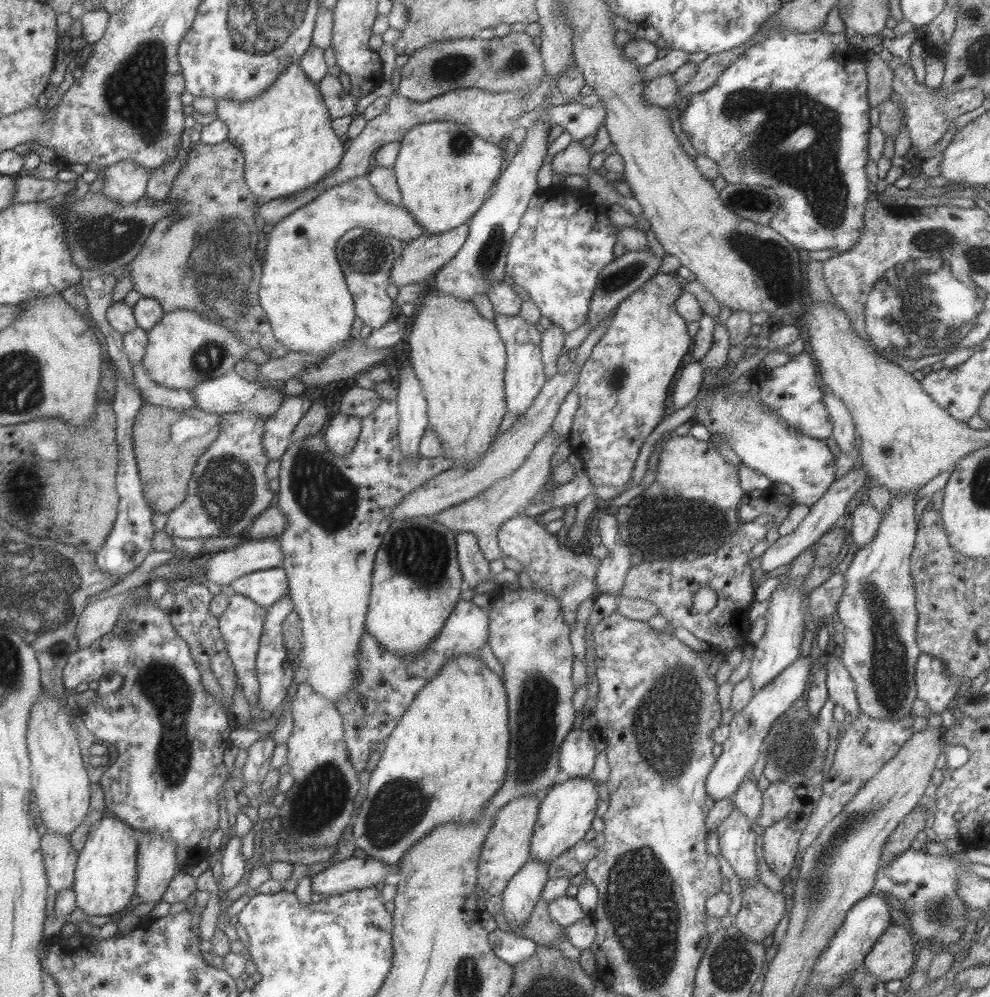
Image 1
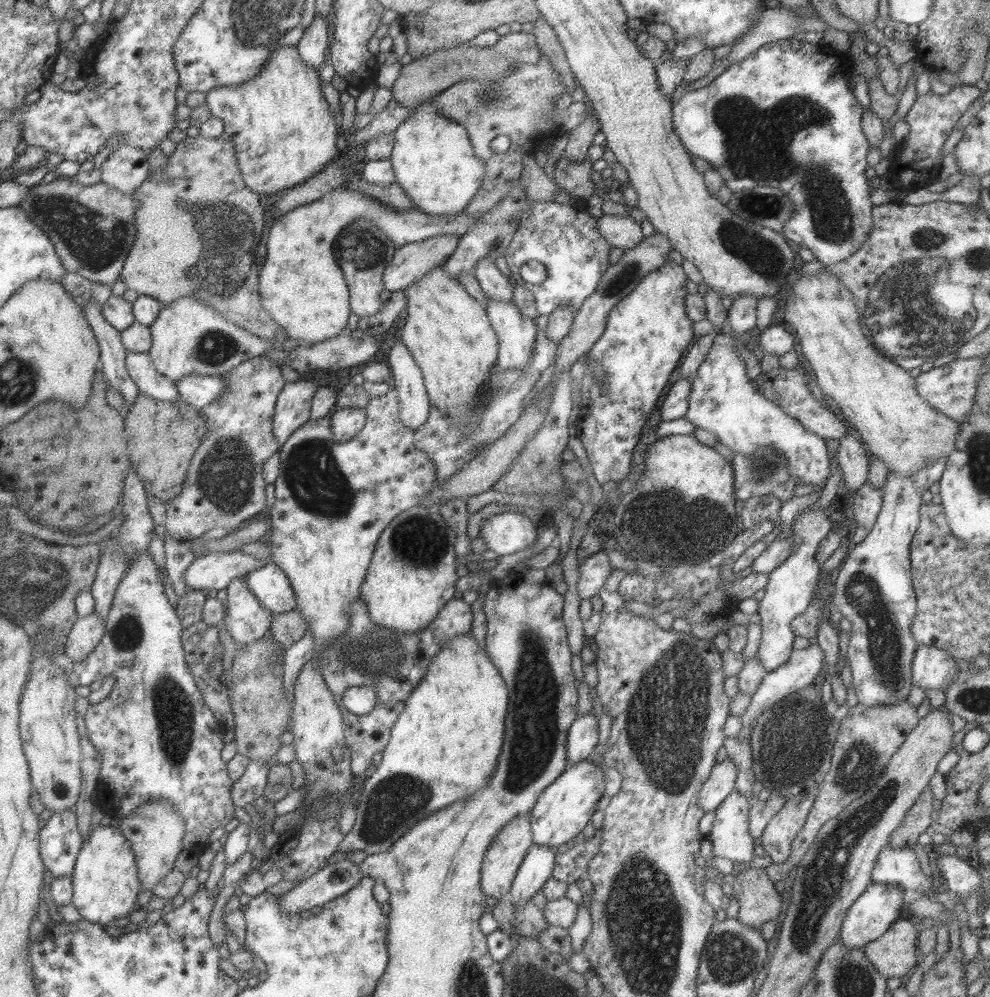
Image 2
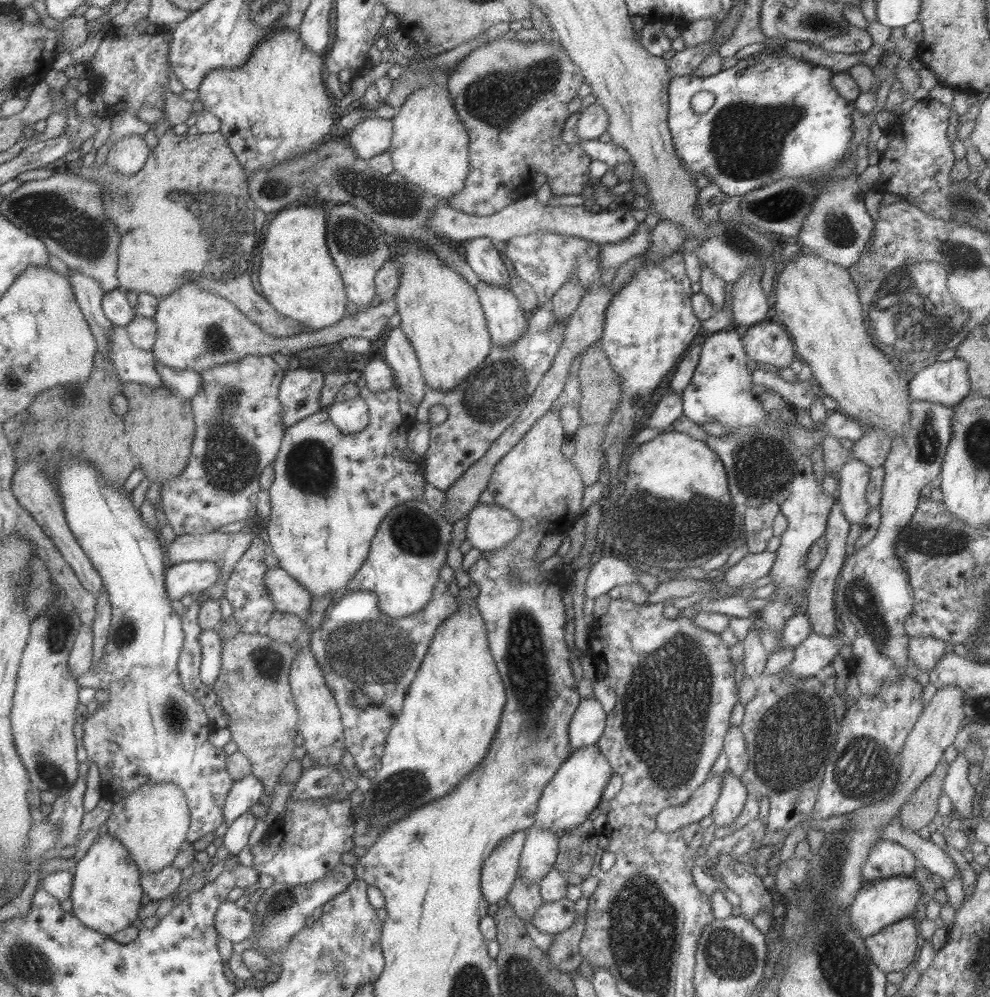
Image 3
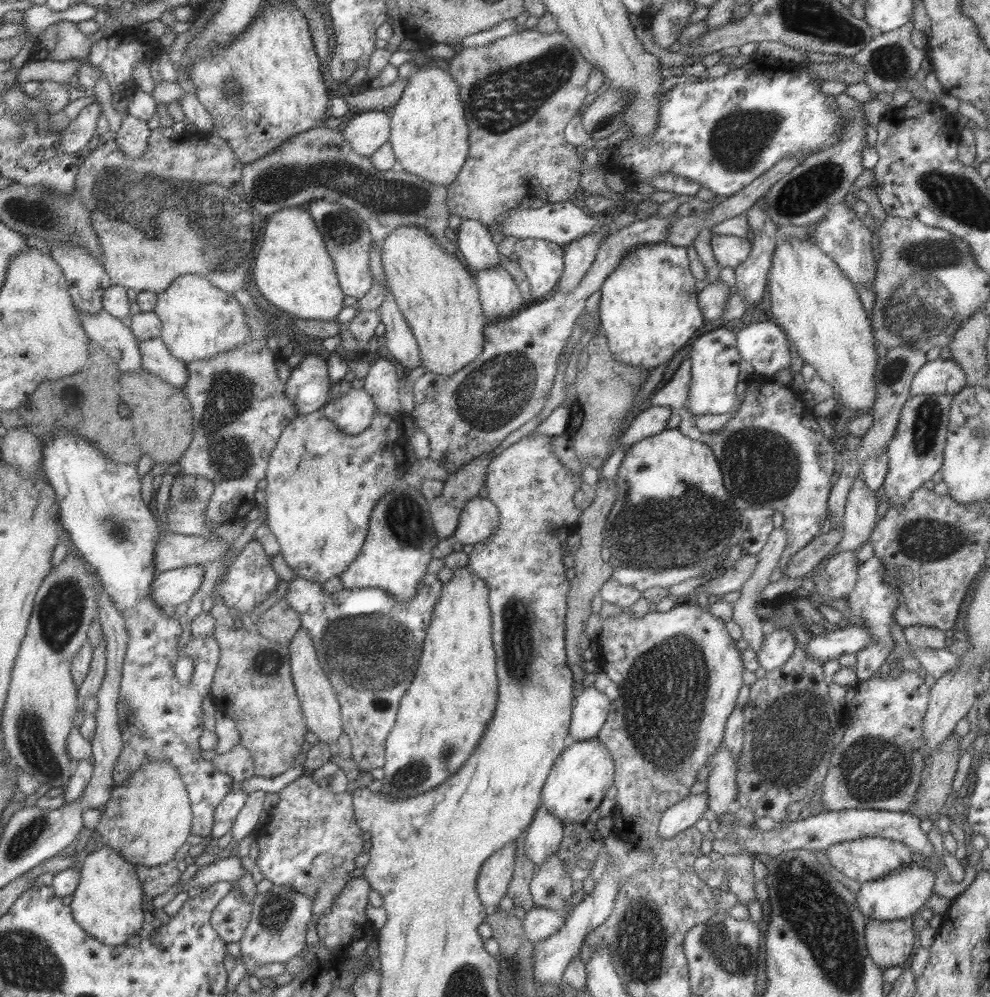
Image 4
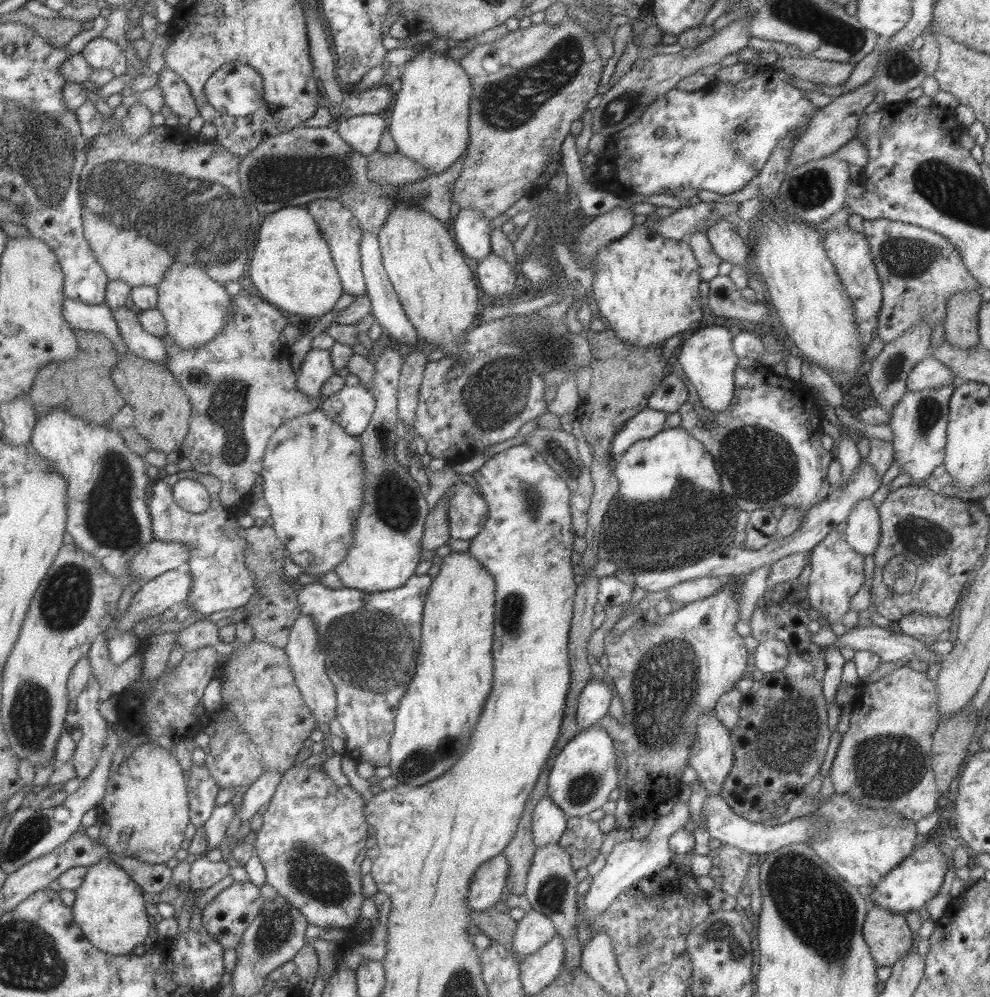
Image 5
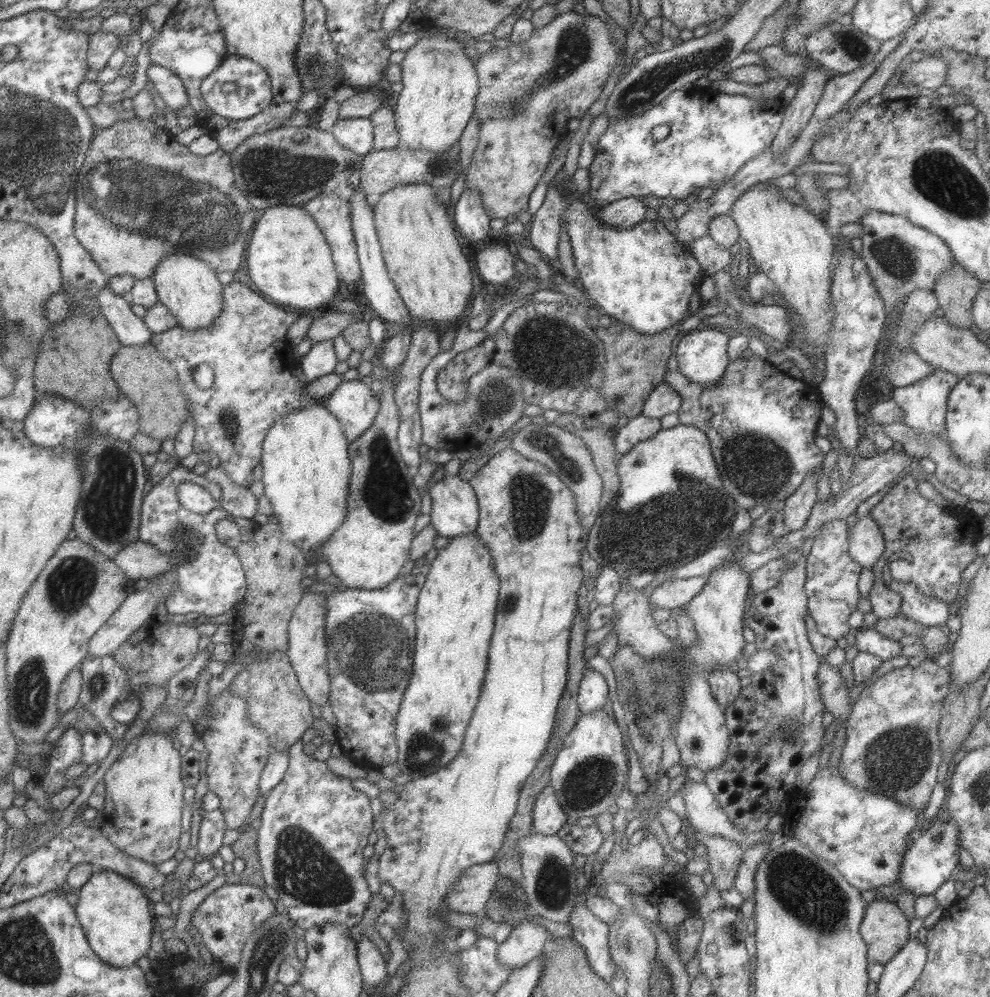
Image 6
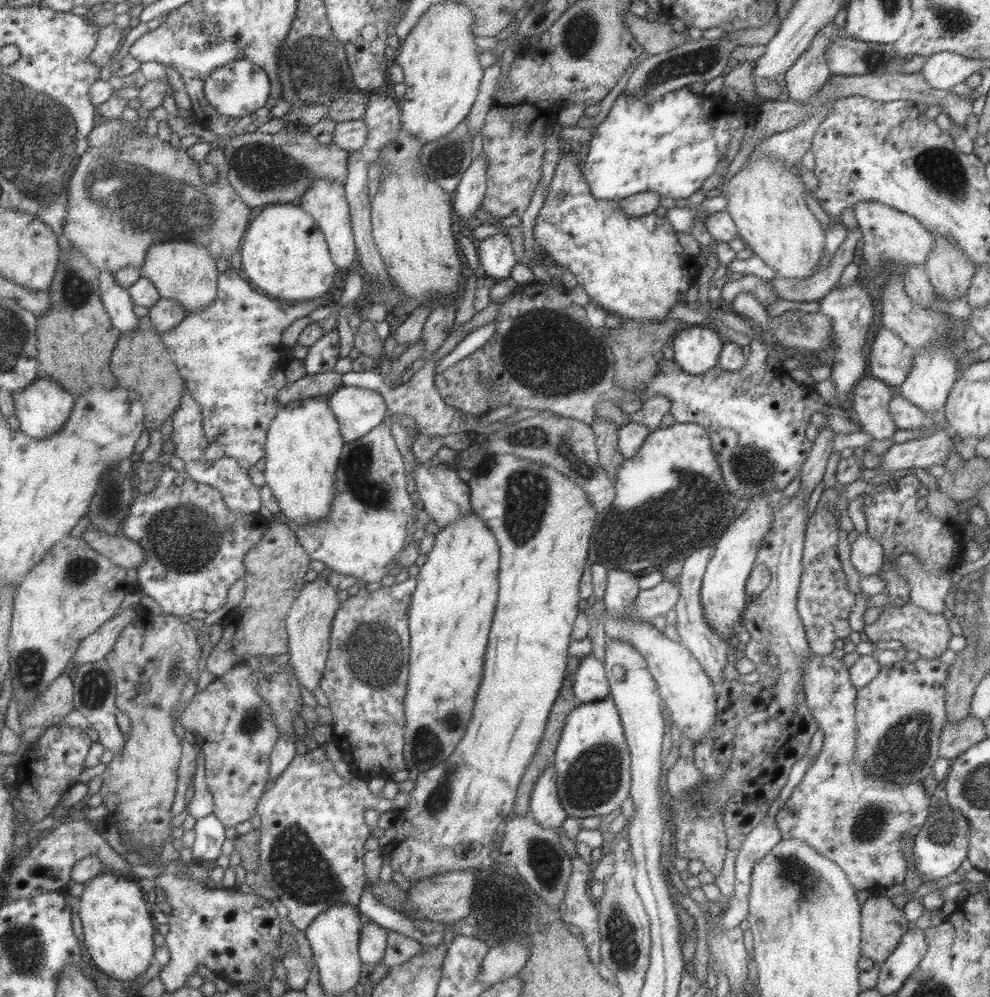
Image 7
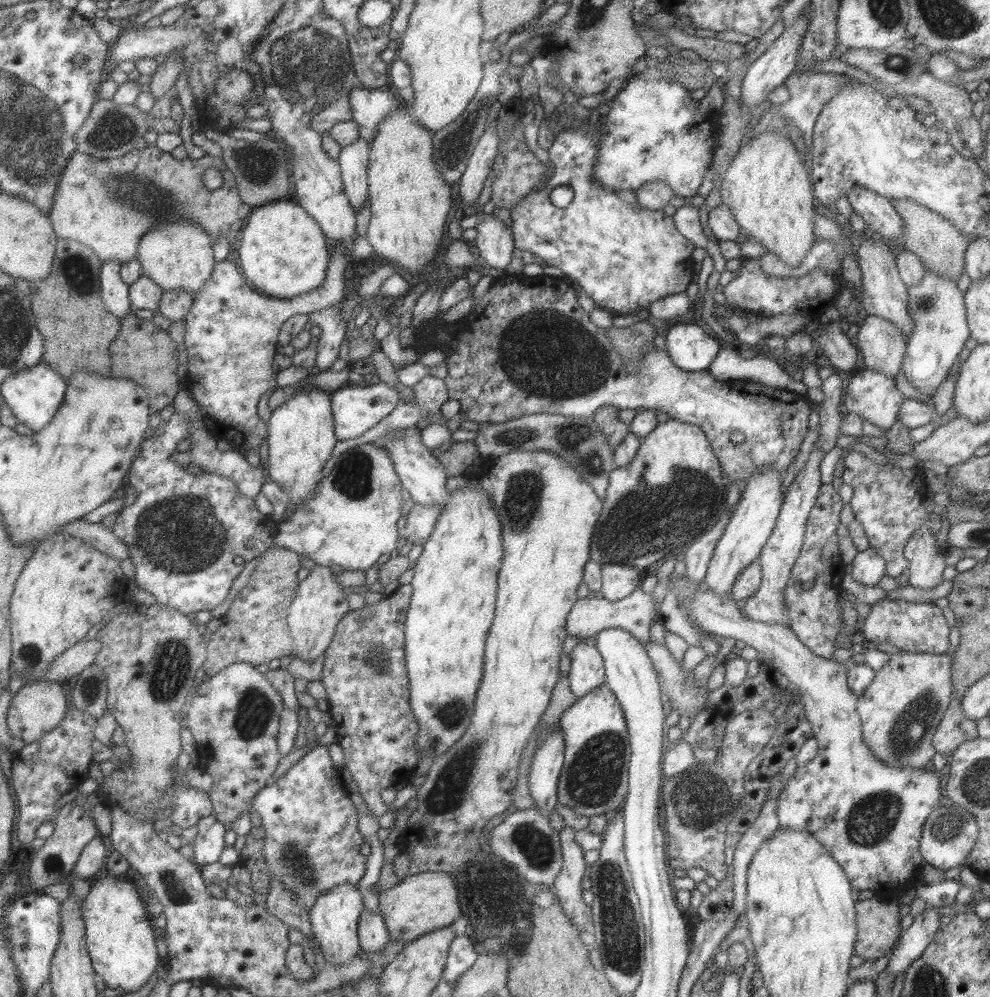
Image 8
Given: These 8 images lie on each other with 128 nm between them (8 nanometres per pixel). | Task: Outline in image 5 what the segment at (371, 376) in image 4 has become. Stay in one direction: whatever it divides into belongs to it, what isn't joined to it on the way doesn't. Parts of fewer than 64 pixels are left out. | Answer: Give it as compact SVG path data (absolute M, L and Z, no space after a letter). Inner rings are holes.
M392 341L377 358L374 377L368 385L375 394L374 411L364 431L356 437L362 456L364 491L352 530L353 544L333 570L344 588L364 592L393 591L413 576L419 552L423 551L419 541L429 512L424 492L395 457L398 378L403 362L404 351Z

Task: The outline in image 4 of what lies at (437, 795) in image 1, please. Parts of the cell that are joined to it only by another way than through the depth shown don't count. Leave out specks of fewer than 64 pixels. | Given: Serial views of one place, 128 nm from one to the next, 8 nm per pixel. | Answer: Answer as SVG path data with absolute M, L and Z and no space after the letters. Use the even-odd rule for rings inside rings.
M457 568L441 588L441 596L431 612L416 673L399 702L394 725L385 743L383 786L377 793L392 797L421 794L441 784L465 762L482 737L497 700L496 656L491 640L491 618L487 606L487 586L469 568Z

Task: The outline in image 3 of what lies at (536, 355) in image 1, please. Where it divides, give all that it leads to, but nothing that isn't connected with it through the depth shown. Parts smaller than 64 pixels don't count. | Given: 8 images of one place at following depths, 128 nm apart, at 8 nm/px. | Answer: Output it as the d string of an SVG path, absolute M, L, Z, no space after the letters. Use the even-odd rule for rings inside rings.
M479 281L474 286L493 345L508 345L526 329L528 314L523 311L509 286Z

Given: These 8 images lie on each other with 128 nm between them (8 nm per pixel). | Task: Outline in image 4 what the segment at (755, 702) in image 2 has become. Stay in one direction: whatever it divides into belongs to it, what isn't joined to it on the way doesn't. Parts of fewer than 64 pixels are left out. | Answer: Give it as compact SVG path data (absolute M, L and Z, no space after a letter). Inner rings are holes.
M842 625L836 630L827 631L819 636L810 635L809 642L804 646L807 654L824 663L826 660L839 658L841 654L856 654L866 648L871 634L857 625Z

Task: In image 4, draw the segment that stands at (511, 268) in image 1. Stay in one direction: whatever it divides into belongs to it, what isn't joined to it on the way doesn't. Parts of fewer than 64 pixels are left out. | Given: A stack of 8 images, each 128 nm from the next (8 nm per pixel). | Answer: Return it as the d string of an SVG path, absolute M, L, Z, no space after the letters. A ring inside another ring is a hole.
M518 239L513 254L518 256L519 268L529 283L534 302L549 298L563 270L561 245L539 239Z

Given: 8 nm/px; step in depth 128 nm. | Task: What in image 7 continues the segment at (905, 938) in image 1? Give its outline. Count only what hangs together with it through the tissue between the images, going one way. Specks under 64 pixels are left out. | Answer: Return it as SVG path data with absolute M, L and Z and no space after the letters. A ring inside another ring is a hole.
M884 896L867 897L860 903L860 956L882 963L908 929L907 923L898 902Z

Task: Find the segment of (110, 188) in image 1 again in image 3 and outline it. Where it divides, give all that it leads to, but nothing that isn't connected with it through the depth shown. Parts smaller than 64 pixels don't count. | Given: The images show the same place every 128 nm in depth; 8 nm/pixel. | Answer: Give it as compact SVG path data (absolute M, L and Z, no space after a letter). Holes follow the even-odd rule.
M124 135L110 147L106 163L124 175L135 174L150 154L142 135Z

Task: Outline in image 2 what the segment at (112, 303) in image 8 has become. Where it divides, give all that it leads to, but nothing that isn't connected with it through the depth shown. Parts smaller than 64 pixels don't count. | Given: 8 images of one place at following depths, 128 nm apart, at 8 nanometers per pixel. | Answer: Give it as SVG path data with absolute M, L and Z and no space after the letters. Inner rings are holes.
M187 375L175 381L174 385L179 401L195 409L203 408L226 391L226 384L220 375Z

